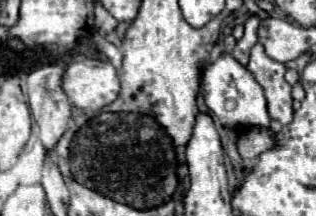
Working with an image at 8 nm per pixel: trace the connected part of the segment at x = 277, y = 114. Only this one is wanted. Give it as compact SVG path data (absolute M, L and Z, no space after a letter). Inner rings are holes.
M257 42L251 48L251 60L247 68L265 92L269 116L281 124L289 124L293 120L293 106L291 106L293 100L291 100L291 86L283 78L287 70L285 64L271 60L265 54L263 46Z

